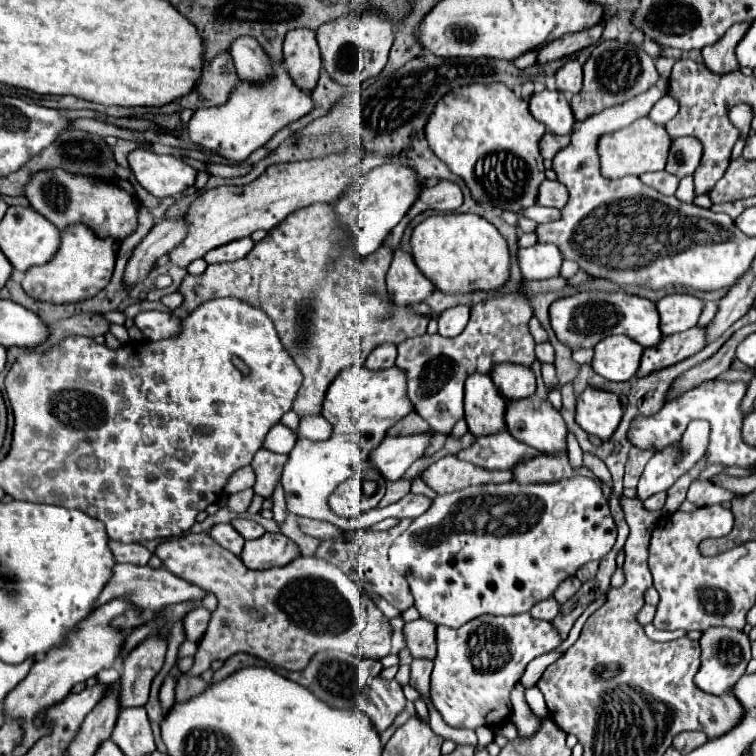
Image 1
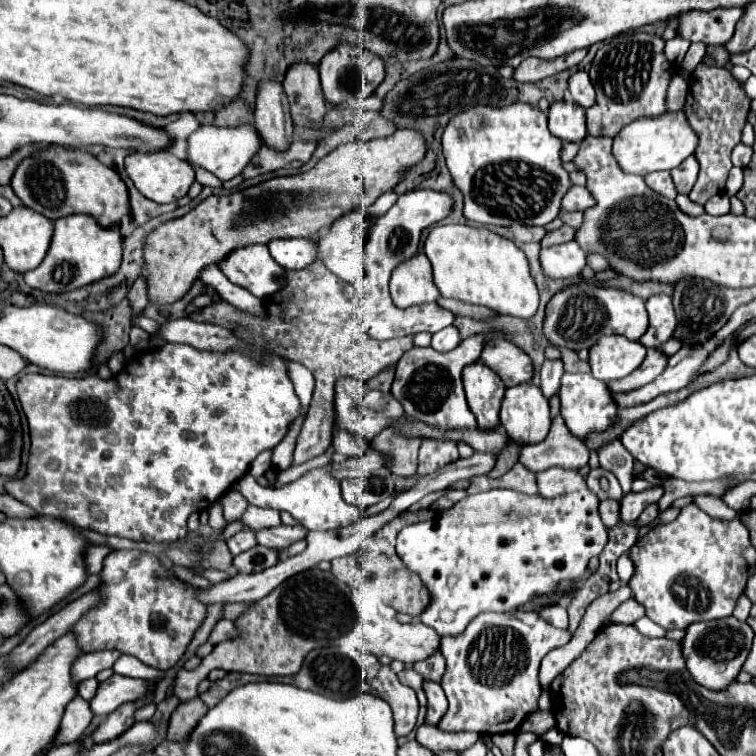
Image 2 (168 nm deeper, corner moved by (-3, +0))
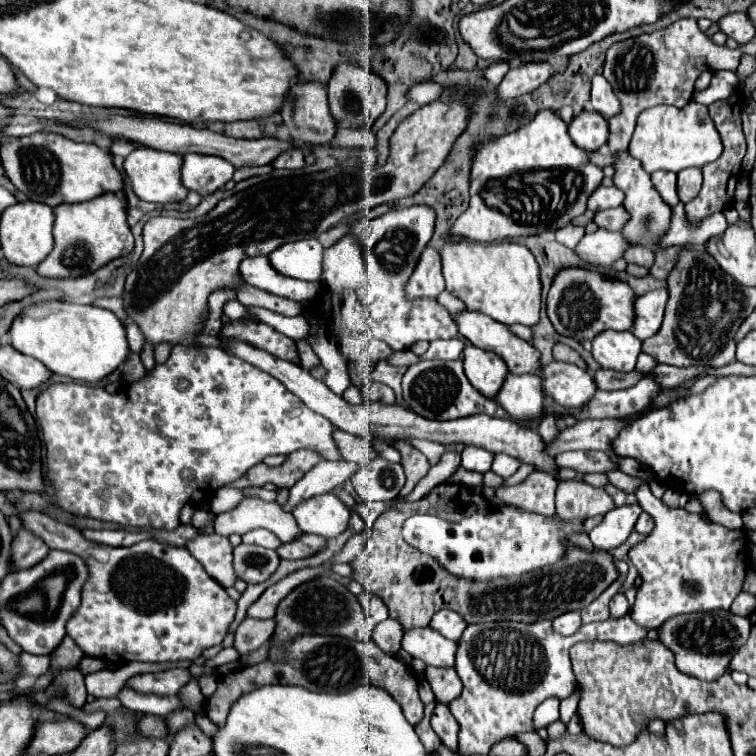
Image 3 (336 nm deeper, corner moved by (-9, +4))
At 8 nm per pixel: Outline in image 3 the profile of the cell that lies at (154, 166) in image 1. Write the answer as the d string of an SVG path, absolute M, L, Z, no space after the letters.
M138 146L126 160L124 160L124 172L130 180L130 186L134 194L144 202L154 204L174 204L182 202L186 198L186 188L180 184L180 170L182 170L182 156L158 152L146 146Z

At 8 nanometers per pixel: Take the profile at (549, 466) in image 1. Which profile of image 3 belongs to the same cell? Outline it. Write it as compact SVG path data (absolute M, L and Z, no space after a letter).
M564 480L556 490L556 514L564 522L582 524L592 516L604 516L614 510L614 500L604 488L594 488L584 480Z

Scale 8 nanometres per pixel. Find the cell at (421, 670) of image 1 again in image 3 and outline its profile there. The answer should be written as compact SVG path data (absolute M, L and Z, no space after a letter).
M436 704L436 710L432 714L432 728L448 750L458 752L458 724L456 718L448 712L446 704Z

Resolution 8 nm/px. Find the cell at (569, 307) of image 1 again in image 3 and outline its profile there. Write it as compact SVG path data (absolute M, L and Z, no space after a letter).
M572 266L556 272L552 288L548 292L546 306L548 306L548 318L554 324L556 332L582 342L592 340L604 330L630 330L634 320L632 312L634 300L636 296L626 282L600 274L598 270Z

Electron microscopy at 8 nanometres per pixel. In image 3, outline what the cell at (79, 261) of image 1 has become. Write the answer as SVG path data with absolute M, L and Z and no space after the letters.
M104 194L98 196L94 200L88 202L80 202L80 204L60 204L54 208L54 248L52 252L38 264L38 274L40 276L48 276L48 278L78 278L84 274L90 274L94 270L98 270L100 266L104 266L106 262L126 256L128 252L132 252L134 248L134 236L128 228L126 222L126 210L122 200L116 194Z

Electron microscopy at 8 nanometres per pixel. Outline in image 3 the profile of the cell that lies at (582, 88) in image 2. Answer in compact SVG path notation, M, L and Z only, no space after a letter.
M596 74L592 78L592 100L590 100L590 104L606 120L620 112L620 100L616 98L616 94L614 94L612 86L608 84L608 80L600 74Z

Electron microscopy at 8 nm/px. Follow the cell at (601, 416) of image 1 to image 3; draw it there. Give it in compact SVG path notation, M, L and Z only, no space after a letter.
M556 362L542 366L542 392L552 402L566 406L566 408L580 408L588 402L594 392L596 384L592 376L570 362Z

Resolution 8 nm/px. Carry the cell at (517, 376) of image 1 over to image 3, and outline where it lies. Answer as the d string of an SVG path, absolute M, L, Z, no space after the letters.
M462 310L458 314L452 314L452 320L456 322L462 338L470 340L474 346L478 346L482 350L490 350L490 352L496 352L498 356L502 356L512 374L536 374L540 370L540 352L526 340L512 334L504 324L492 320L490 316L484 316L480 312L472 312L472 310Z

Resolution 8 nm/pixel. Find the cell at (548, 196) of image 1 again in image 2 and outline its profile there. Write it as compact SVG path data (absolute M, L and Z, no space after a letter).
M572 186L562 198L562 208L568 212L584 210L590 208L590 202L594 202L594 198L590 198L590 192L584 186Z

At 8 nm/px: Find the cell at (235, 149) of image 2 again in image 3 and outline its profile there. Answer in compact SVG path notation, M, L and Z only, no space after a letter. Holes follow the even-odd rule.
M186 154L182 164L182 186L186 190L198 190L204 196L220 190L228 180L232 180L234 166L222 158L214 156L200 156L200 154ZM206 178L206 186L198 186L198 180Z

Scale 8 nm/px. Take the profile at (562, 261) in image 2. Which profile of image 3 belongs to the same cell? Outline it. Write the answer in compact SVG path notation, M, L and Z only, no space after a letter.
M598 228L594 234L586 234L576 246L576 252L592 266L610 266L632 248L632 242L622 236L622 232L608 232Z

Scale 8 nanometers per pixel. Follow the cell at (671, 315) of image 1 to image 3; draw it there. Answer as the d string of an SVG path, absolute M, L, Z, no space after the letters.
M658 288L658 290L646 292L644 296L636 298L636 302L634 302L636 318L634 318L632 334L638 340L646 340L646 338L654 336L656 330L660 330L660 324L662 324L662 318L664 318L666 300L668 300L666 288Z

